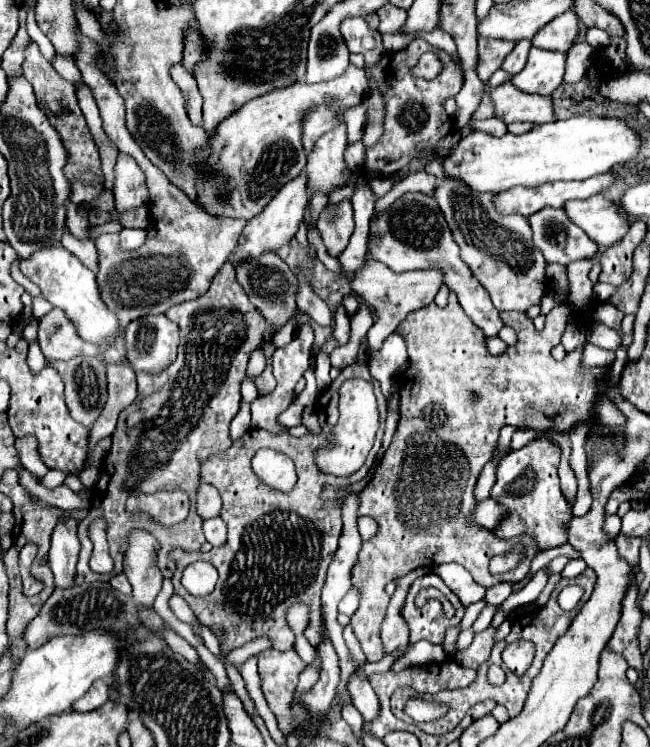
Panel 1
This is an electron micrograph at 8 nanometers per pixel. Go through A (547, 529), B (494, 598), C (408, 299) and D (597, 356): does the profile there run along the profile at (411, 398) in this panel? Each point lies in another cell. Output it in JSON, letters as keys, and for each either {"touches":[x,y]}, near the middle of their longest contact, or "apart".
{"A":{"touches":[518,535]},"B":{"touches":[500,583]},"C":{"touches":[412,311]},"D":{"touches":[589,367]}}

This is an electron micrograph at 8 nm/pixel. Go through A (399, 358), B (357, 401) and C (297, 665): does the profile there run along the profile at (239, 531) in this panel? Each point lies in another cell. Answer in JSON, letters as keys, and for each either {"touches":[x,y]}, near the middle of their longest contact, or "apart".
{"A":{"touches":[377,381]},"B":{"touches":[337,422]},"C":{"touches":[281,650]}}

